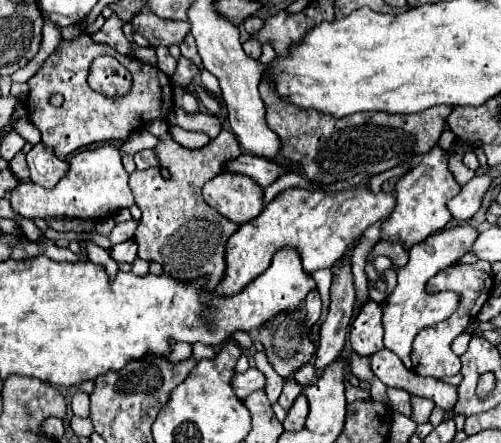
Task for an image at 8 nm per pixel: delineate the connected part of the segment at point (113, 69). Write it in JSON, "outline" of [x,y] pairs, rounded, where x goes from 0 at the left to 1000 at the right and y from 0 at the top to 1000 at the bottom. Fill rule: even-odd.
{"outline":[[[198,126],[186,135],[178,158],[178,194],[190,208],[234,226],[261,203],[261,190],[257,163],[226,126]]]}

